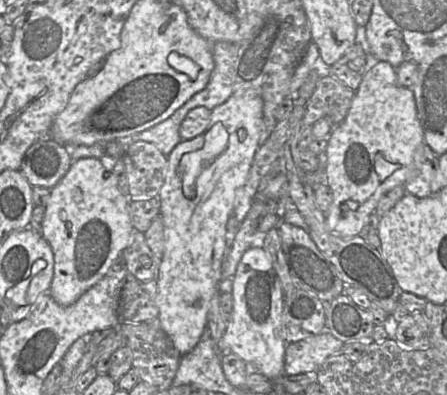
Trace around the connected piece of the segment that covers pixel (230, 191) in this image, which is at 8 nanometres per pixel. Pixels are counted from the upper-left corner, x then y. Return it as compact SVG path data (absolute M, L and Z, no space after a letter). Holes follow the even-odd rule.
M247 90L243 95L232 94L227 101L211 110L210 122L205 133L191 140L181 140L172 150L172 152L167 156L168 158L165 170L164 183L159 192L160 217L163 221L164 227L164 253L158 264L158 291L156 304L159 309L159 314L157 319L159 320L162 329L165 331L165 333L173 343L174 347L181 355L187 354L195 347L203 331L205 330L210 300L213 297L215 291L218 290L218 285L221 280L221 272L223 273L223 262L226 260L227 223L233 213L236 192L239 188L243 187L246 184L255 154L258 148L266 142L269 135L271 134L271 132L268 132L268 128L265 126L265 123L263 121L263 107L263 99L260 94L255 90ZM218 122L221 122L227 131L219 136L209 135L208 130L210 129L210 127Z

